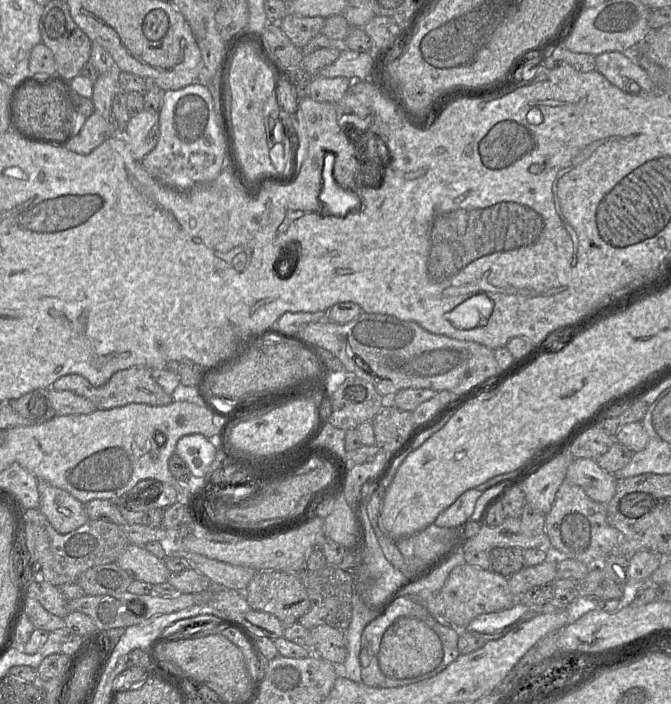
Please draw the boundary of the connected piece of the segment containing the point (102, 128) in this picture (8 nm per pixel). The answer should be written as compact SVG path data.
M94 111L80 132L71 137L66 148L78 154L89 154L113 135L115 135L115 124L108 122Z

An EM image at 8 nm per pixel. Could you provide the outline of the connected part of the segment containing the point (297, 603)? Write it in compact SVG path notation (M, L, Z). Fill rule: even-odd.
M260 571L243 593L251 609L274 615L285 627L298 622L310 608L307 591L296 573Z

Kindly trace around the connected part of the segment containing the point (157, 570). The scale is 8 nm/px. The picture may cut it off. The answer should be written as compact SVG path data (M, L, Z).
M129 544L116 562L133 580L152 585L167 582L171 573L164 559L159 559L144 546Z

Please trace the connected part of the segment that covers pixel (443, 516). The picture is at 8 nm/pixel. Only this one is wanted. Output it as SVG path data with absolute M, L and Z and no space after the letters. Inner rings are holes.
M476 488L469 489L460 495L453 504L442 511L434 524L444 528L461 528L466 525L472 516L477 500L483 492Z

